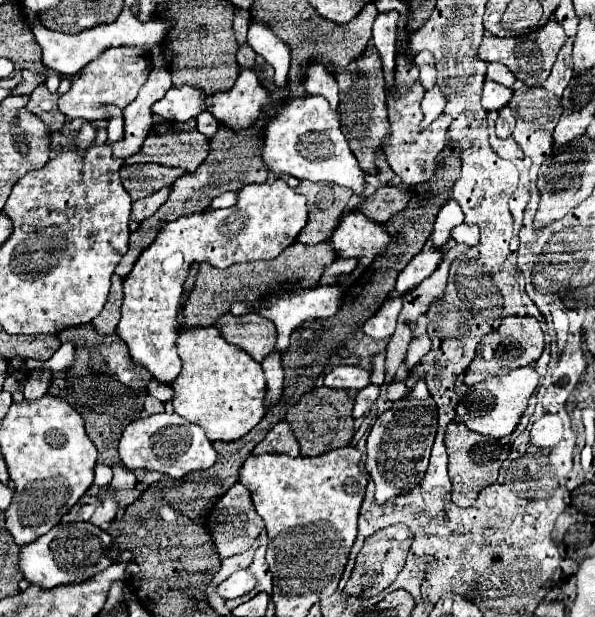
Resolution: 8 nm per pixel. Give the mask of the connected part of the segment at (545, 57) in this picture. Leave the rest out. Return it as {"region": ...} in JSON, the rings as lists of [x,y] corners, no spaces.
{"region":[[[548,21],[548,25],[544,25],[542,29],[532,31],[524,37],[512,37],[512,39],[498,37],[496,39],[496,37],[486,35],[478,49],[478,55],[482,57],[482,61],[498,61],[498,63],[506,65],[514,73],[514,77],[520,79],[524,85],[536,87],[548,79],[550,69],[552,69],[556,55],[558,55],[560,47],[564,45],[564,41],[566,41],[566,35],[564,35],[562,25],[558,21]]]}

